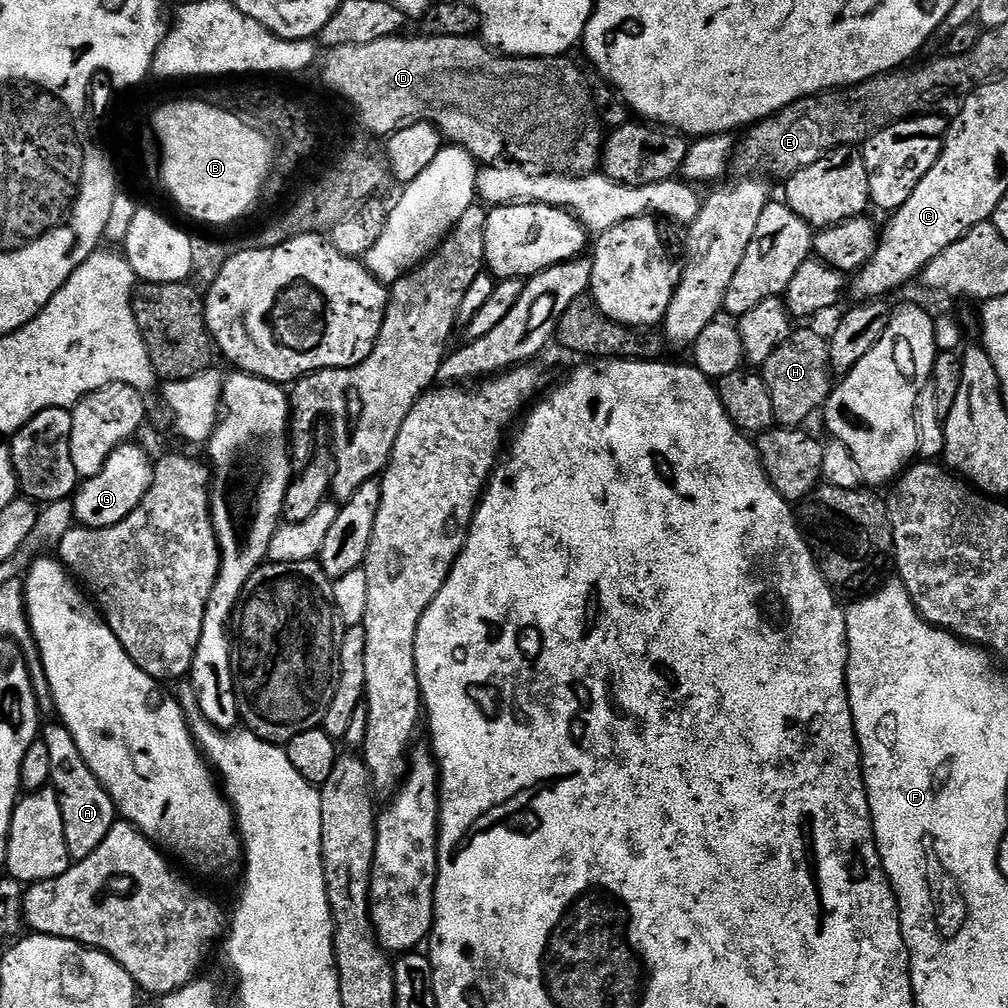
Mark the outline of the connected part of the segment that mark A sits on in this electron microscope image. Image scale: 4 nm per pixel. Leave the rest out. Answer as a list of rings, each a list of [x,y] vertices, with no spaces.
[[[59,722],[43,729],[42,738],[46,742],[46,750],[50,750],[50,787],[56,793],[62,810],[62,826],[66,830],[66,846],[68,855],[73,861],[85,860],[110,834],[112,827],[118,822],[118,813],[110,794],[98,782],[94,770],[86,766],[86,758],[82,758],[82,750],[78,750],[78,742],[70,734],[70,730]]]

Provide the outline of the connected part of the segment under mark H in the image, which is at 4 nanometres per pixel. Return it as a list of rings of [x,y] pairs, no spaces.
[[[808,326],[797,327],[766,358],[762,375],[766,390],[770,390],[770,402],[774,404],[775,423],[782,428],[800,428],[812,415],[819,413],[828,402],[834,387],[834,373],[828,362],[829,341]]]

